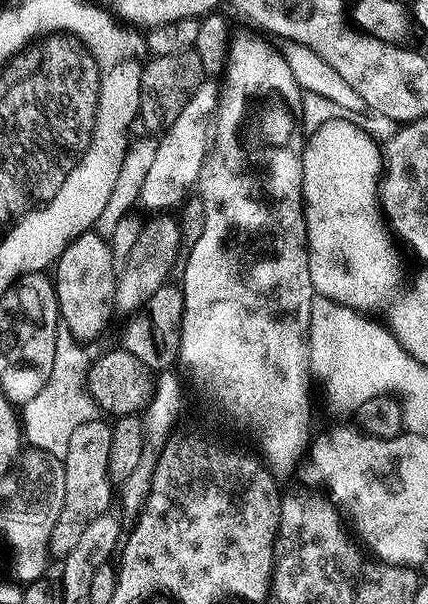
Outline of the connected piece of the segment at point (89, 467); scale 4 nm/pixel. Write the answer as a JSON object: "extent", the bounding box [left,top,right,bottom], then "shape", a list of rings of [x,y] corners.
{"extent":[49,419,114,559],"shape":[[[94,419],[75,427],[71,439],[67,443],[67,455],[63,459],[65,466],[65,506],[59,511],[59,519],[55,519],[55,527],[51,531],[49,552],[54,558],[63,559],[79,543],[83,531],[91,527],[97,517],[110,512],[109,500],[113,497],[114,482],[109,479],[107,454],[111,451],[111,425],[107,420]]]}

